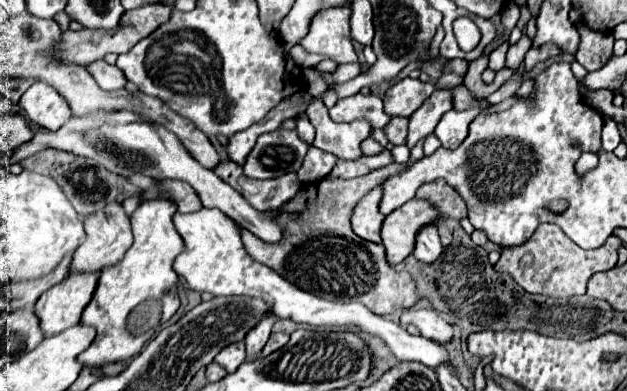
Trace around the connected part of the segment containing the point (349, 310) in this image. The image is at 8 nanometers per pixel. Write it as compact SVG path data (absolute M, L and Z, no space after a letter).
M201 208L193 214L175 214L173 224L177 232L181 234L185 242L185 250L175 258L173 270L183 276L191 290L197 292L211 292L213 296L253 296L263 298L267 304L273 306L273 312L277 318L289 318L293 322L303 322L309 326L319 328L333 328L333 326L353 326L359 332L373 334L385 340L385 344L391 348L391 352L401 362L421 362L429 368L439 368L441 364L451 364L453 372L457 374L455 364L449 358L449 352L445 346L435 344L423 336L411 336L405 328L401 328L397 322L391 322L383 316L377 316L369 312L363 304L357 302L337 302L337 300L323 300L315 294L309 294L289 280L281 278L277 272L273 272L269 266L263 266L255 262L241 242L239 228L231 218L227 218L217 208Z

